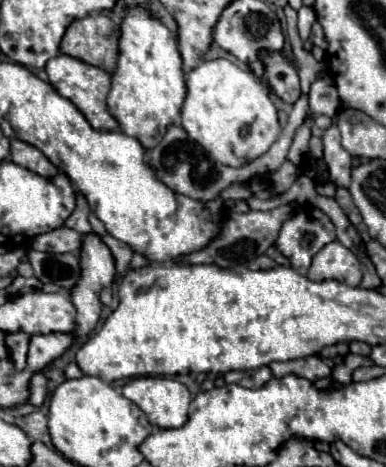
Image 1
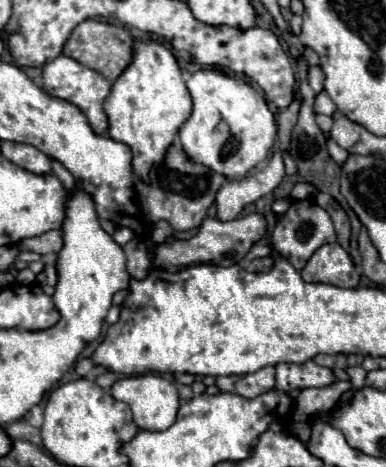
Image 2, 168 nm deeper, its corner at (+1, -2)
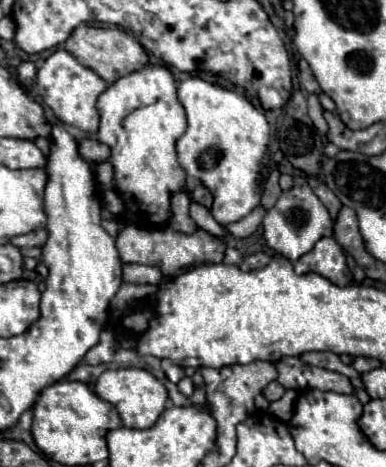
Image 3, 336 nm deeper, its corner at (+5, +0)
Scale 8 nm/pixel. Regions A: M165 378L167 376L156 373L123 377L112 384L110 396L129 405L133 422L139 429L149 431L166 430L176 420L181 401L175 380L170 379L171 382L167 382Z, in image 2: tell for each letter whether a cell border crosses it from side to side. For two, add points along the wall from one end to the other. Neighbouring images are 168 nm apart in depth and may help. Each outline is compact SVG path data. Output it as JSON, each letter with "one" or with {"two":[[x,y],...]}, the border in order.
{"A":"one"}

